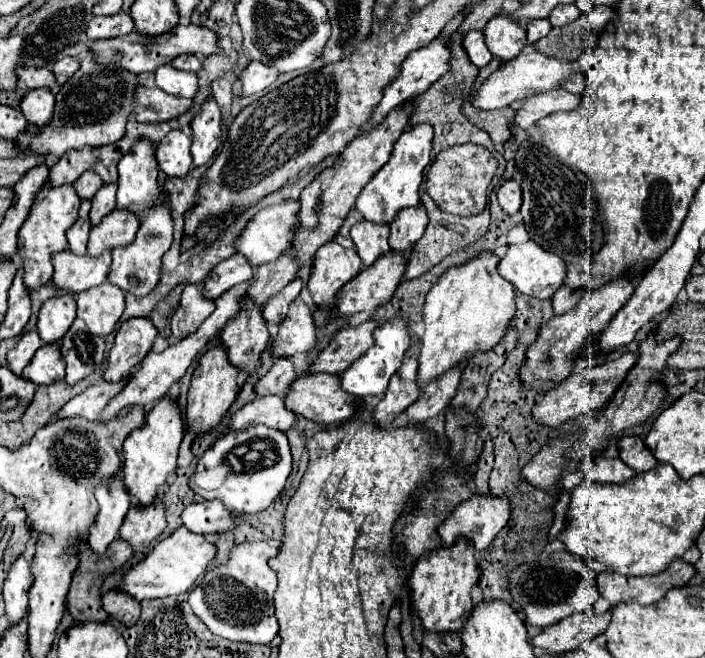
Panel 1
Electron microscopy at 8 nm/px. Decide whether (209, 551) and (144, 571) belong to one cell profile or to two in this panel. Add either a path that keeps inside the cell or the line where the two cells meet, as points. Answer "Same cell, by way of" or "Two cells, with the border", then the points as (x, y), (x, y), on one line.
Same cell, by way of (163, 572)

